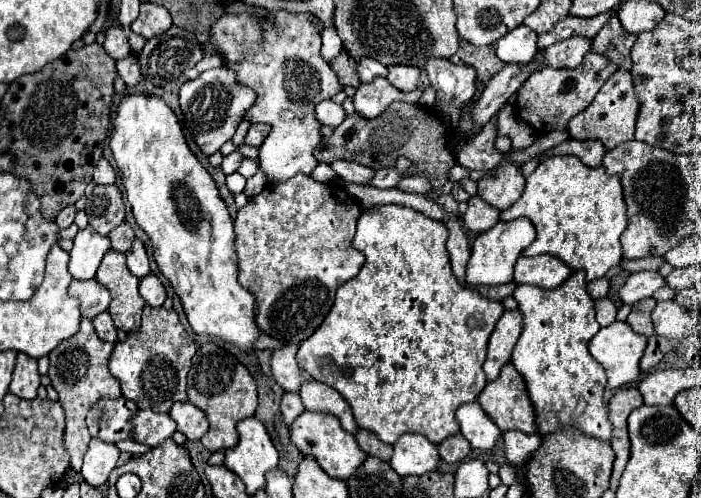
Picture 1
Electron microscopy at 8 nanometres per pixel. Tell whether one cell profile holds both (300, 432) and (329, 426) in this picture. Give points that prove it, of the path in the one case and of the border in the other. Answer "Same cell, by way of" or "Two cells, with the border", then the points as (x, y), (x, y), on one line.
Same cell, by way of (317, 431)

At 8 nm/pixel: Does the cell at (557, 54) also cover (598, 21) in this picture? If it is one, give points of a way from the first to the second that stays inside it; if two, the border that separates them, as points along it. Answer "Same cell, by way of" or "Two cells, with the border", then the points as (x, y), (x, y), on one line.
Two cells, with the border (544, 49), (549, 48), (549, 46), (552, 46), (557, 42), (562, 42), (567, 38), (573, 38), (573, 36), (588, 36), (589, 38), (594, 39)

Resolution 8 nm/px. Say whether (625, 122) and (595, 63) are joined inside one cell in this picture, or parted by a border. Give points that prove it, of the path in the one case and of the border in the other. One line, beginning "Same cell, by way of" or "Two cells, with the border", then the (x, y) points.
Two cells, with the border (567, 129), (569, 120), (573, 116), (580, 114), (591, 104), (601, 86), (605, 84), (618, 68)

